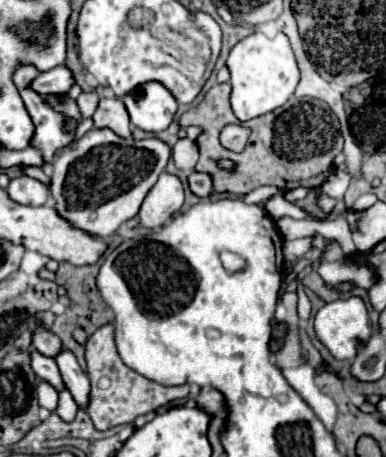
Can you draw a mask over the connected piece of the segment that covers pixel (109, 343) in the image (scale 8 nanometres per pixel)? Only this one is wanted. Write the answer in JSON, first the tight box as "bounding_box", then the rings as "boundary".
{"bounding_box":[86,324,190,430],"boundary":[[[104,324],[98,328],[86,342],[86,364],[88,364],[88,378],[90,378],[90,402],[88,402],[88,416],[94,422],[96,430],[110,430],[118,424],[134,422],[136,416],[148,414],[166,406],[174,400],[186,398],[190,392],[188,384],[182,386],[162,386],[156,384],[138,372],[130,370],[116,352],[114,346],[114,324]]]}

